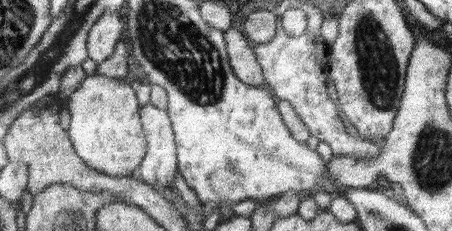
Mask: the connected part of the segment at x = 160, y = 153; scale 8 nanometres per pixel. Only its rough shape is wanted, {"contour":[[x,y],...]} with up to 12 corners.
{"contour":[[142,107],[148,155],[138,176],[174,188],[178,161],[171,117]]}

